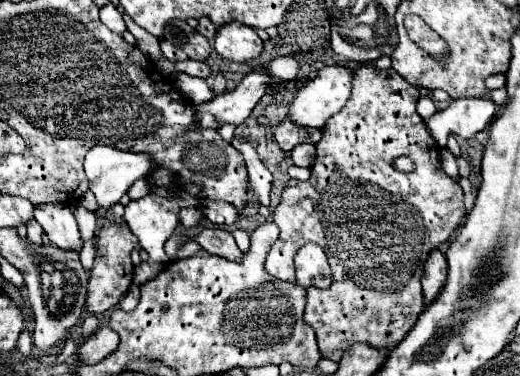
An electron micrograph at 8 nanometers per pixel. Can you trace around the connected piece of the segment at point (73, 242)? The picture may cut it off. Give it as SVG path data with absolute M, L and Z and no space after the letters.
M49 203L35 207L35 219L43 227L49 241L61 249L81 249L79 227L69 205Z

